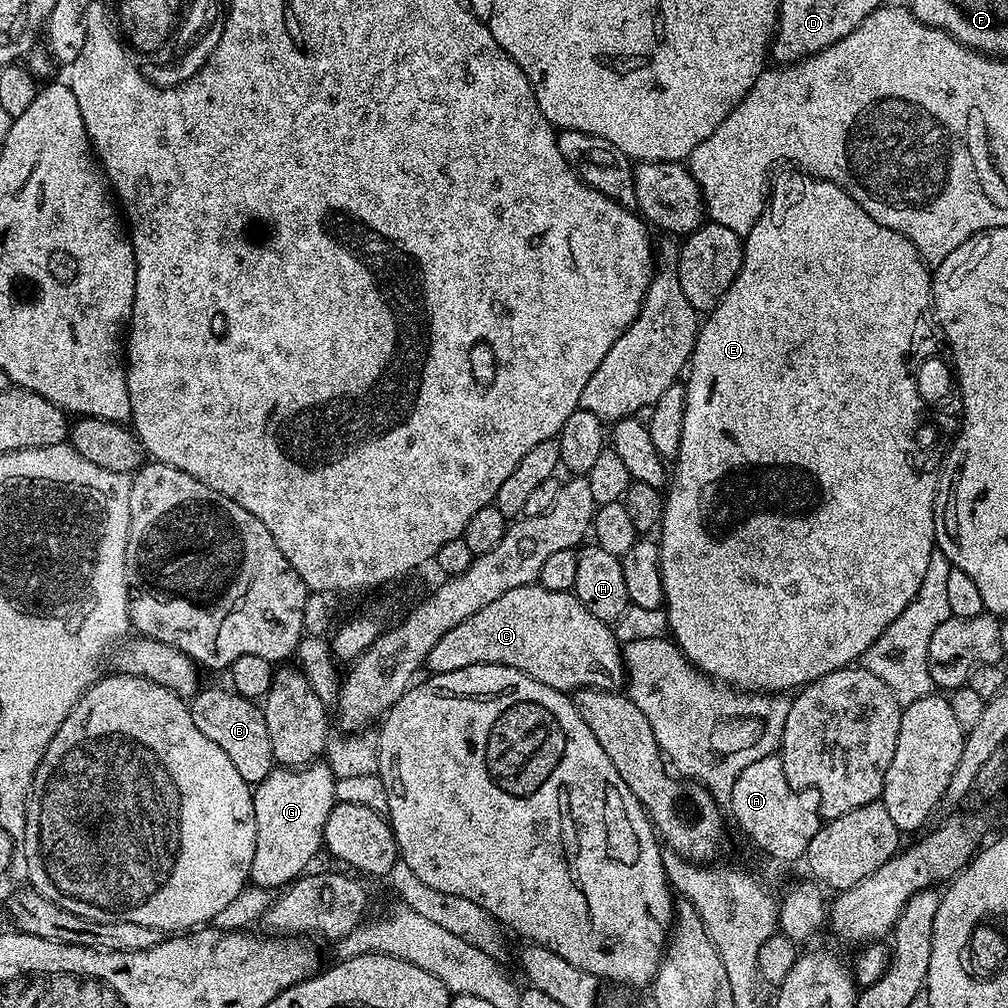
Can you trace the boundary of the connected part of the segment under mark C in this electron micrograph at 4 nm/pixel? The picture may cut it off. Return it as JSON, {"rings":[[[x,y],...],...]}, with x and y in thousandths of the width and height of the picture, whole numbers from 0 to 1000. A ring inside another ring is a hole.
{"rings":[[[534,577],[490,593],[486,601],[478,601],[474,609],[438,629],[427,645],[423,663],[432,669],[467,659],[497,659],[561,688],[570,688],[572,683],[609,687],[621,679],[619,648],[610,626],[589,613],[567,587],[542,585]]]}

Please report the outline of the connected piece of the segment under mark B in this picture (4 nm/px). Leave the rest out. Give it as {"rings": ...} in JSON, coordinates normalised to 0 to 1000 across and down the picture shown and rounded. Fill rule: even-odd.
{"rings":[[[199,682],[188,694],[188,712],[192,712],[192,720],[208,732],[228,752],[232,764],[240,768],[245,778],[259,778],[272,761],[268,728],[264,724],[264,712],[261,701],[255,695],[237,690],[229,682],[205,683]]]}

